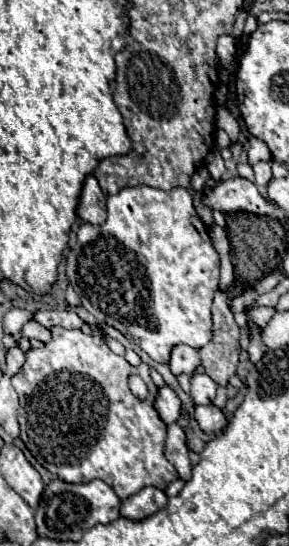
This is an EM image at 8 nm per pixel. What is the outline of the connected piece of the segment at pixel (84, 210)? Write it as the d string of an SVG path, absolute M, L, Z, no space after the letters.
M94 175L86 177L80 195L78 215L80 219L92 225L102 225L102 221L106 221L106 193L100 189L100 207L98 207L98 181Z

